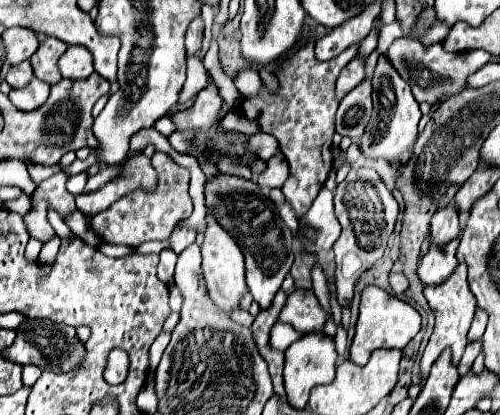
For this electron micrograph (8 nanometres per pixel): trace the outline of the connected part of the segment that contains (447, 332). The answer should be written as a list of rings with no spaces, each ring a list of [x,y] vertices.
[[[458,264],[458,268],[454,270],[454,274],[438,284],[438,286],[426,286],[424,288],[424,296],[430,304],[430,308],[434,310],[434,316],[436,316],[436,322],[434,322],[434,332],[428,340],[428,346],[424,350],[424,356],[420,360],[420,376],[422,380],[428,378],[428,372],[432,368],[432,364],[436,362],[436,358],[446,350],[450,348],[452,350],[452,364],[456,366],[464,354],[464,348],[468,344],[466,340],[466,334],[470,330],[470,324],[472,324],[472,318],[474,318],[474,312],[476,312],[476,300],[468,288],[468,282],[466,282],[466,266],[464,264]]]

